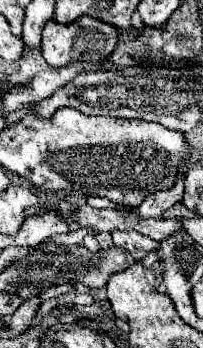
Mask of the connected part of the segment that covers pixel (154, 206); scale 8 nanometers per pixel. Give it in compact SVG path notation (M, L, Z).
M183 176L177 180L177 184L169 190L161 190L153 196L149 196L141 206L133 208L133 212L141 218L161 218L161 214L171 208L173 204L177 204L183 196Z

